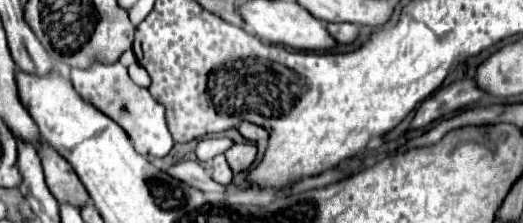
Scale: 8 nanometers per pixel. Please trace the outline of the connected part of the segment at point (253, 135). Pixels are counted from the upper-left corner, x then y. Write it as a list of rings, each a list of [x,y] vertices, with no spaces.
[[[241,121],[239,123],[239,133],[245,137],[245,139],[249,139],[249,141],[259,141],[259,139],[267,139],[267,131],[263,129],[263,127],[257,127],[257,125],[253,125],[253,123],[249,123],[249,121]]]

